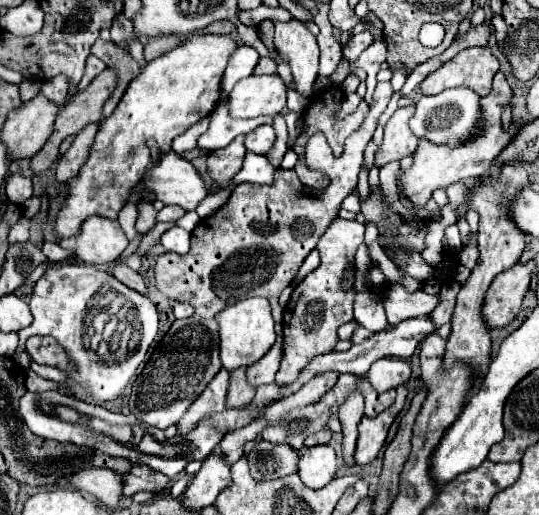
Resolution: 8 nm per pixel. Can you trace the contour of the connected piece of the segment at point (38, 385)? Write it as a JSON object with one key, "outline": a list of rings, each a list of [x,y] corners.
{"outline":[[[27,371],[27,389],[29,391],[47,391],[47,389],[59,389],[59,385],[55,381],[43,379],[39,375],[35,375],[33,371]]]}

